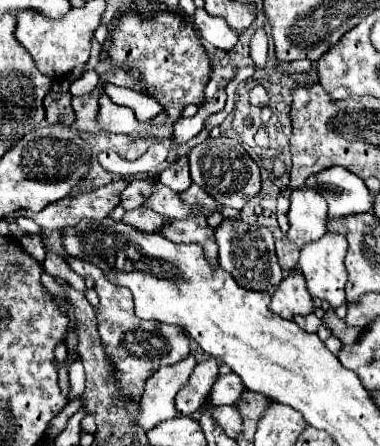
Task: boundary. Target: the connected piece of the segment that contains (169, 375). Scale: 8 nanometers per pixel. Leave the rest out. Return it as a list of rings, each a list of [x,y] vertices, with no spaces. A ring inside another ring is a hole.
[[[190,353],[176,365],[160,367],[148,381],[140,399],[140,415],[136,423],[142,429],[152,429],[160,421],[176,417],[174,397],[188,383],[190,373],[196,367],[196,357]]]

